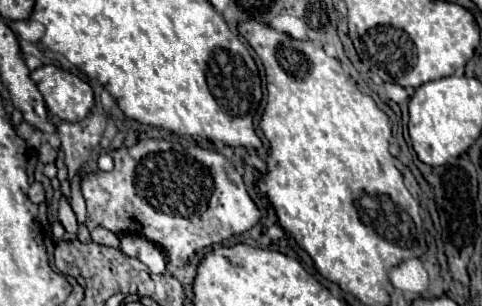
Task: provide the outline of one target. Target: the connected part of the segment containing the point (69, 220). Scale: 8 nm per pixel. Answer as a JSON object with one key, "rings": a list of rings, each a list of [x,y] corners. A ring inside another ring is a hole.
{"rings":[[[62,195],[62,199],[60,199],[58,217],[60,217],[60,221],[62,221],[62,225],[64,225],[64,229],[66,229],[68,233],[76,233],[76,231],[78,231],[78,221],[76,221],[76,217],[74,217],[74,213],[72,213],[70,199],[64,197],[64,195]]]}

